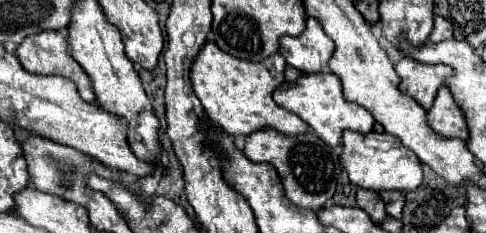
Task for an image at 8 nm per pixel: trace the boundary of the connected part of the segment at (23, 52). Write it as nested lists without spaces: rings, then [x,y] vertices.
[[[42,31],[38,35],[30,35],[18,45],[16,57],[22,67],[30,73],[40,75],[62,75],[76,83],[84,101],[96,103],[96,95],[92,91],[92,81],[86,71],[78,65],[78,61],[70,55],[66,35],[58,31]]]

